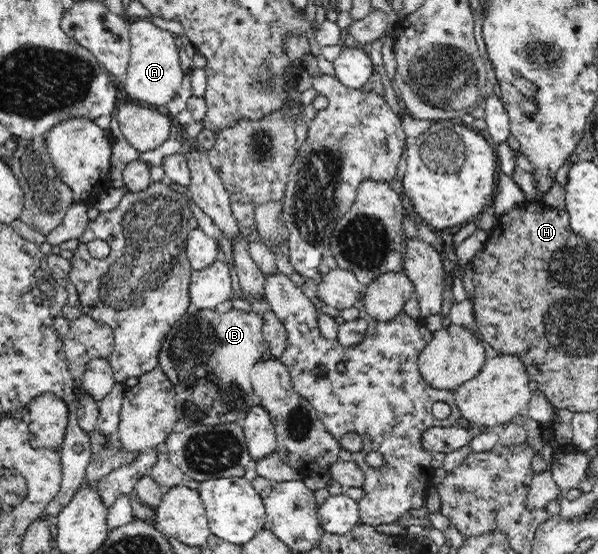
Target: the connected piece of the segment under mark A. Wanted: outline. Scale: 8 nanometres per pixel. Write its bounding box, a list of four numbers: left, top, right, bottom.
[121,18,184,109]

